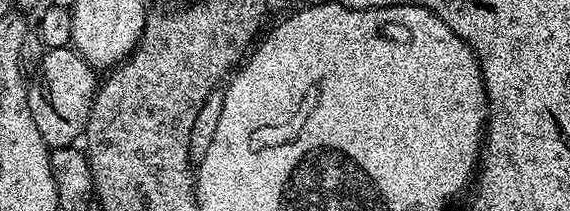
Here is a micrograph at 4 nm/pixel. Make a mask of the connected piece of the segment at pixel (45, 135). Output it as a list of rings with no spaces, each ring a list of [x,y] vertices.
[[[71,46],[44,53],[41,64],[30,75],[27,99],[29,112],[33,112],[33,120],[37,123],[37,132],[41,132],[41,140],[45,140],[47,147],[73,146],[84,137],[97,89],[95,77],[95,67]]]

